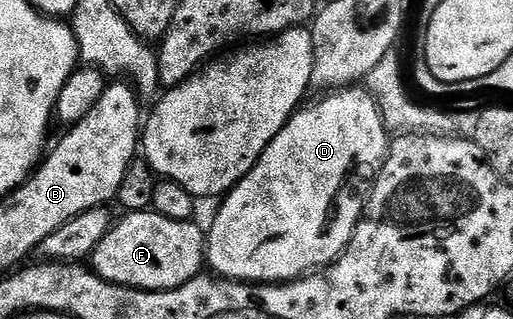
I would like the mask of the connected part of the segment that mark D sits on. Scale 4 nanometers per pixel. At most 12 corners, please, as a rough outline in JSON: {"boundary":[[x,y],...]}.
{"boundary":[[363,85],[300,106],[205,231],[205,263],[334,263],[389,154]]}

